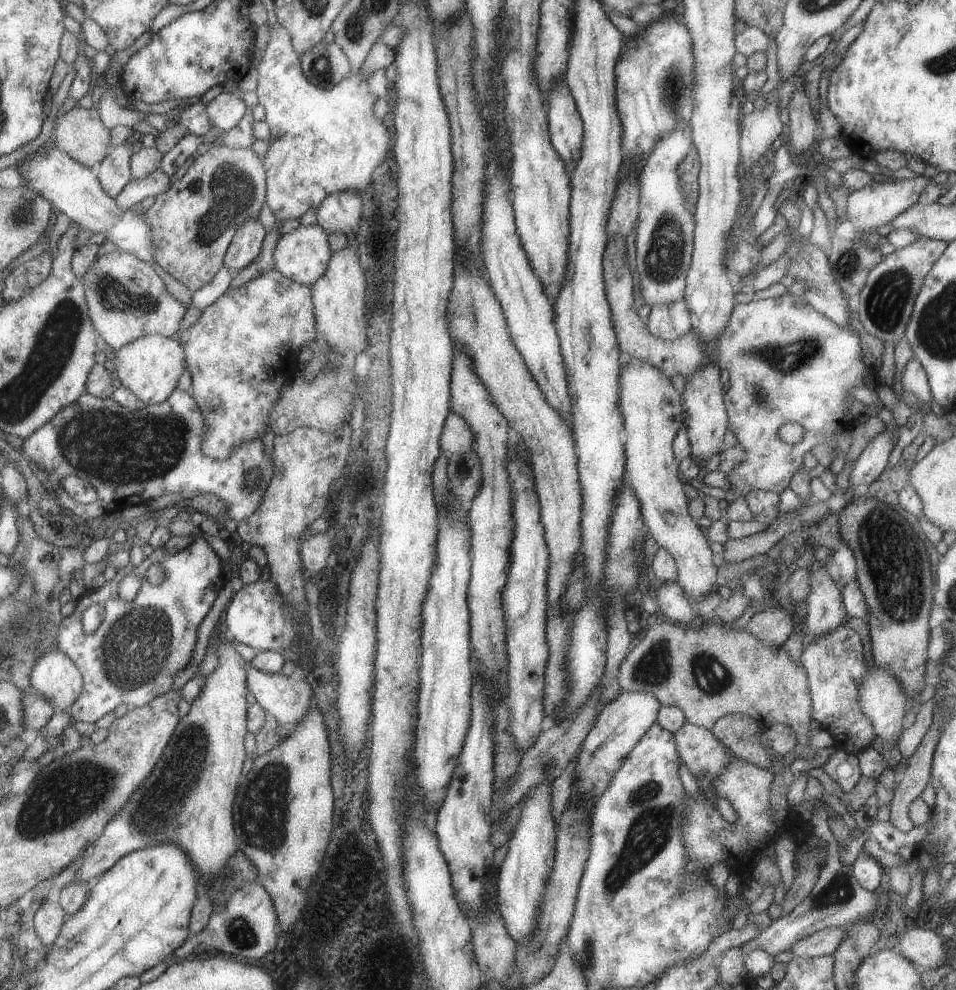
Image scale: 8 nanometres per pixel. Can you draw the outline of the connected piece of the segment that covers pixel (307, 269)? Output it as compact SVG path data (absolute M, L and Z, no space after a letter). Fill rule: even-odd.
M317 224L299 225L288 234L281 235L273 249L274 268L285 278L310 287L326 271L332 250L327 243L326 232Z

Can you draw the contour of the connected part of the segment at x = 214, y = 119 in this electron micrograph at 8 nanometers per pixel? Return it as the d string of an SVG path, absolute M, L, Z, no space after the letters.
M231 92L220 93L206 106L206 115L211 126L221 128L221 131L228 131L241 120L245 114L246 106L243 101Z

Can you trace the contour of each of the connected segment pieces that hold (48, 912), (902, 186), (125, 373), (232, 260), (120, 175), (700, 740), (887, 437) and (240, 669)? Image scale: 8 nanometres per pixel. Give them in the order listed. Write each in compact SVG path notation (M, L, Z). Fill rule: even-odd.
M43 901L34 912L32 923L35 932L47 949L54 943L65 919L63 909L58 902Z
M921 175L910 179L890 179L882 182L872 180L863 188L851 191L846 202L846 219L860 232L872 233L874 229L895 218L909 206L918 202L919 194L929 182L929 178Z
M150 334L136 338L113 352L112 362L116 384L130 390L146 405L163 402L176 388L179 375L185 369L184 350L179 341L171 337Z
M247 219L233 235L223 257L223 266L237 272L244 269L259 254L264 236L263 226L257 219Z
M119 144L111 147L95 168L103 192L114 199L130 181L130 146Z
M685 721L672 735L681 764L685 764L695 779L705 777L711 782L721 772L721 769L727 766L731 758L726 746L721 744L721 741L717 740L706 728Z
M883 429L861 450L849 476L849 489L862 493L881 472L885 470L887 457L895 444L895 436L889 429Z
M227 637L226 641L217 647L218 668L206 676L199 696L190 704L188 713L177 721L169 742L151 772L129 795L121 810L106 822L93 845L91 854L83 860L73 881L92 883L122 856L145 847L171 843L177 845L188 856L189 862L193 864L199 876L199 884L205 884L209 876L225 868L227 860L237 850L233 834L232 804L238 787L238 778L241 776L241 764L246 756L243 738L248 731L246 710L249 704L244 697L248 691L244 662L231 647L230 637Z

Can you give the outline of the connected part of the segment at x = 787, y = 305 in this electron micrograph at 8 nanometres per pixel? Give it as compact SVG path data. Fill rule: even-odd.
M780 295L778 297L768 297L758 300L753 300L749 303L737 303L733 305L731 309L729 318L727 319L725 328L722 330L720 337L716 338L716 341L712 342L712 349L710 350L710 356L716 365L722 370L726 368L728 370L729 386L727 390L723 392L723 402L726 410L727 420L728 420L728 430L737 439L737 442L744 448L744 455L742 461L735 466L733 470L730 470L726 474L726 478L731 485L731 490L734 494L741 494L744 497L749 491L769 491L775 494L781 494L785 488L790 485L789 479L793 476L793 473L801 466L802 458L804 452L813 448L813 446L821 444L822 442L829 445L832 448L832 453L834 458L839 454L839 449L836 442L833 440L833 431L837 428L845 429L846 427L852 427L848 425L846 416L844 416L844 401L853 400L848 395L848 391L851 387L862 386L864 379L864 372L866 371L865 365L861 361L863 351L861 349L861 344L859 344L859 339L855 332L849 329L841 328L837 326L832 320L829 320L825 315L817 312L809 303L805 302L805 299L800 295ZM786 422L799 424L803 427L804 433L799 440L799 442L793 444L787 444L781 441L777 437L777 429Z

